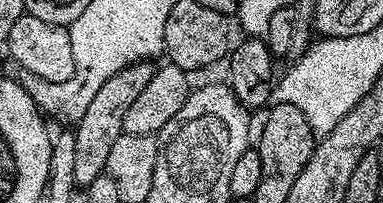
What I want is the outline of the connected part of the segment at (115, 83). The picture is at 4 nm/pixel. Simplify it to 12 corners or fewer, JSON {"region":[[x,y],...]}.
{"region":[[138,60],[106,78],[74,125],[74,178],[105,175],[122,118],[154,78]]}

